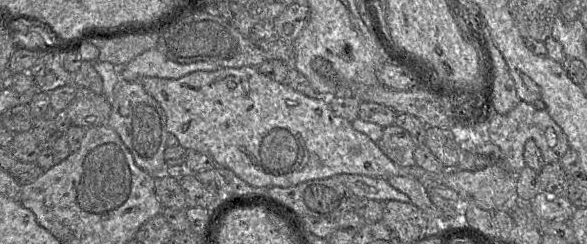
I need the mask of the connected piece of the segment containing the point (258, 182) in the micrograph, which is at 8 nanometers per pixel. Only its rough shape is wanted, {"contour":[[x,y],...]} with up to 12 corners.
{"contour":[[253,66],[138,82],[186,150],[255,187],[342,174],[515,200],[503,164],[394,164],[328,99]]}

